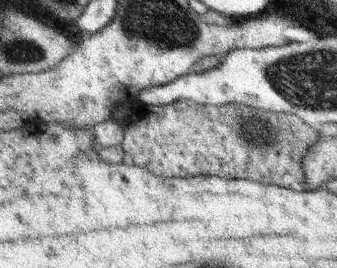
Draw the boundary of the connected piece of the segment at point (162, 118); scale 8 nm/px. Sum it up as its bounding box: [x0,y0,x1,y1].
[121,98,319,189]

